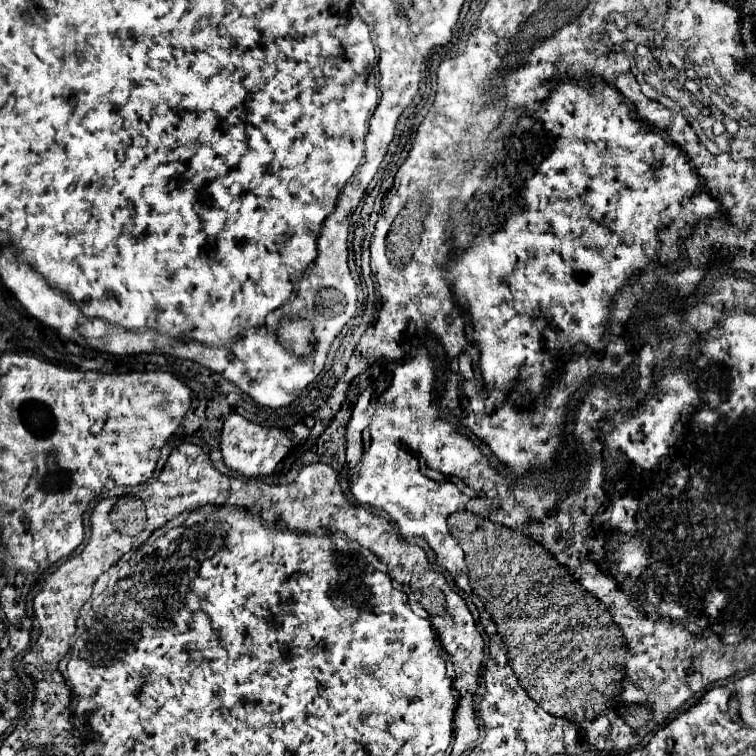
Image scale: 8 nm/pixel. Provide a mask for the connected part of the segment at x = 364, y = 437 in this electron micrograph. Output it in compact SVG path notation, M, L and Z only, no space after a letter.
M422 346L410 360L394 368L394 380L380 396L372 400L370 390L360 394L352 410L352 418L346 426L348 468L356 472L356 482L350 486L350 492L358 504L368 504L386 512L390 520L396 522L402 536L426 538L430 548L436 552L436 562L450 572L462 592L470 594L470 580L466 580L466 572L470 572L466 554L458 540L450 534L448 526L448 518L452 514L468 512L462 510L464 492L460 492L450 480L434 482L422 476L416 458L410 452L402 452L400 446L396 446L398 438L392 438L392 428L402 428L400 444L408 446L412 452L424 458L432 470L438 470L446 476L458 476L470 488L484 490L484 484L490 480L490 472L494 472L494 468L470 438L462 436L448 420L438 418L438 412L432 404L434 384L436 360L428 348Z

